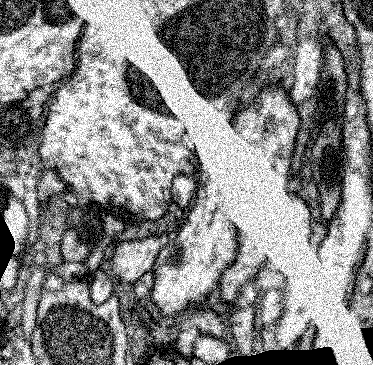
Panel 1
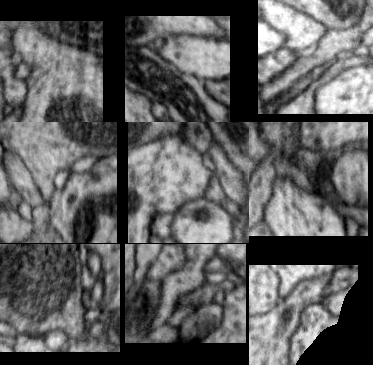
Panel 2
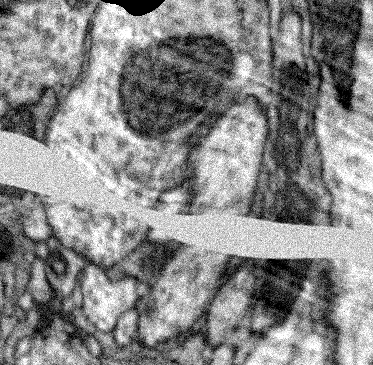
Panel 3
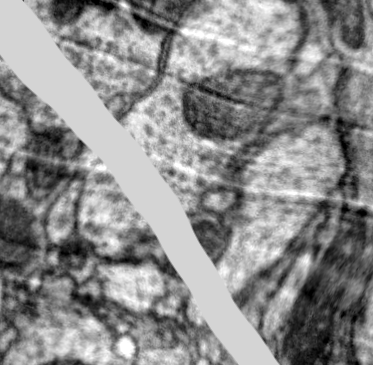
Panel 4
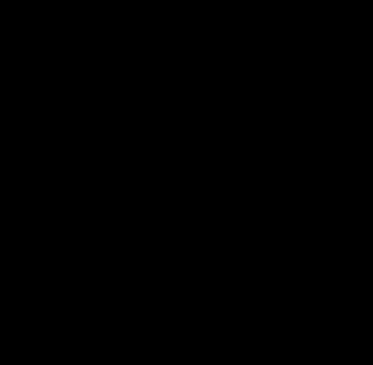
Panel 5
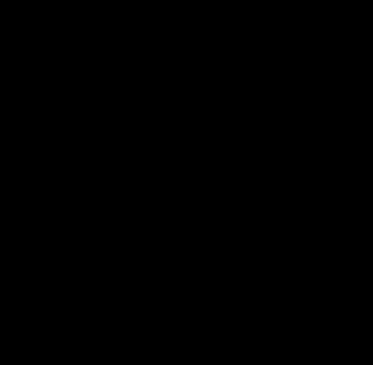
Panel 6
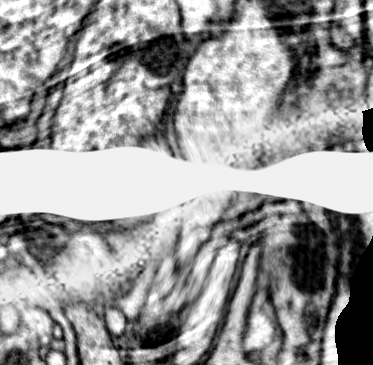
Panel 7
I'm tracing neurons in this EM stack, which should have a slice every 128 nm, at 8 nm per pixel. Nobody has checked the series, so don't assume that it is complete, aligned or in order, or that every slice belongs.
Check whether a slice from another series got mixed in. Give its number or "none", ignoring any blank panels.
2

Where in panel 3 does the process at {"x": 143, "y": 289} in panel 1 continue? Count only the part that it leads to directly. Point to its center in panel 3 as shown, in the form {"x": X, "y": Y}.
{"x": 127, "y": 327}

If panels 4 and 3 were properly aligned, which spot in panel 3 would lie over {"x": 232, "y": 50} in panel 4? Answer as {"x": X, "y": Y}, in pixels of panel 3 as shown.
{"x": 166, "y": 13}

